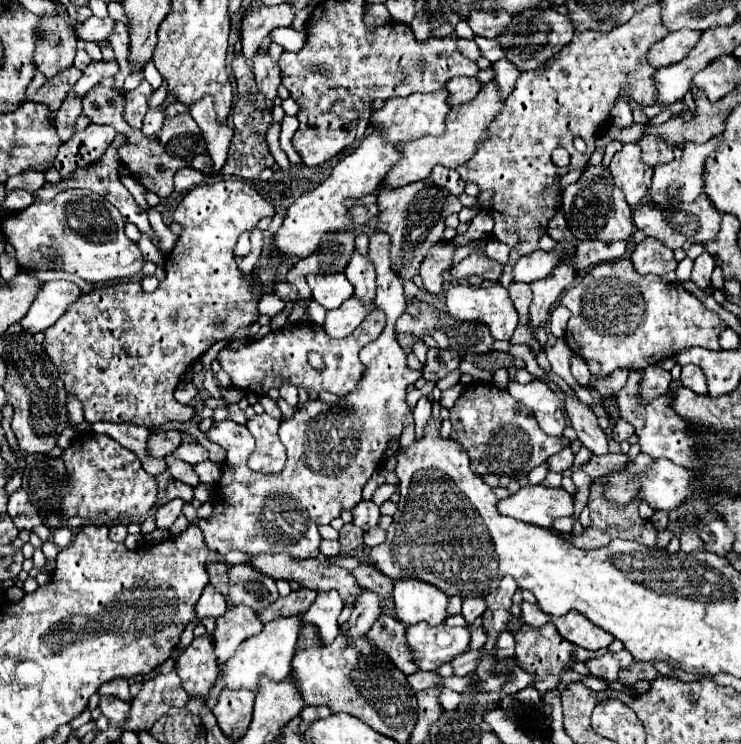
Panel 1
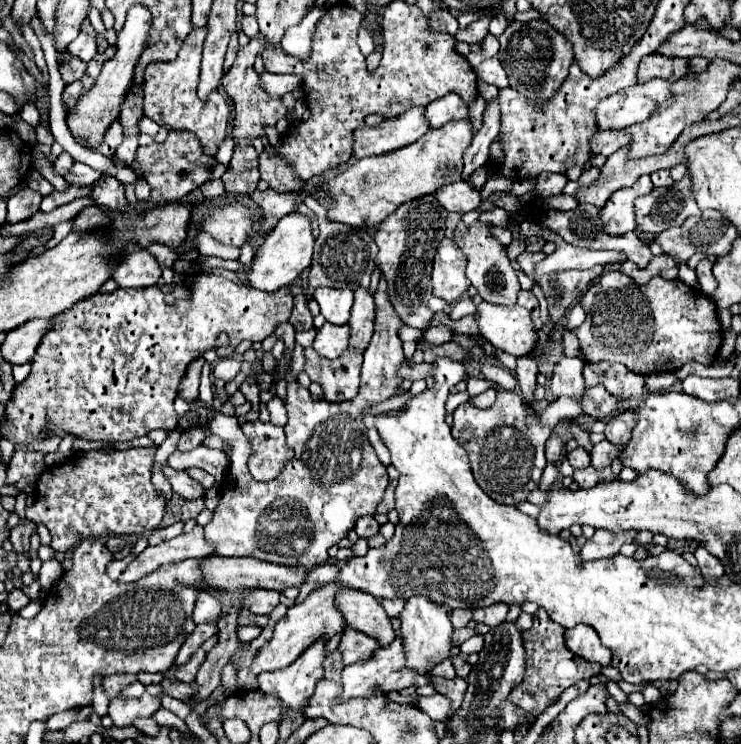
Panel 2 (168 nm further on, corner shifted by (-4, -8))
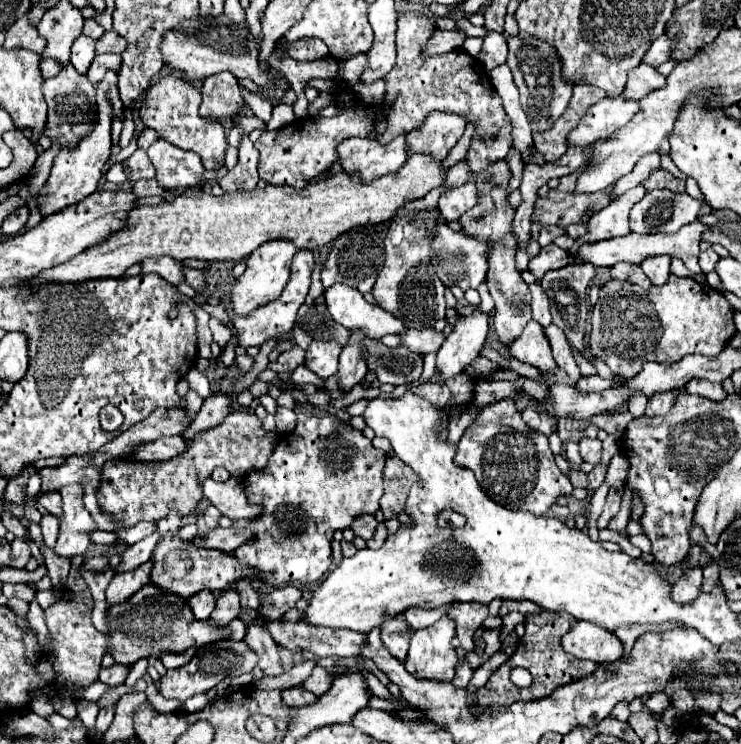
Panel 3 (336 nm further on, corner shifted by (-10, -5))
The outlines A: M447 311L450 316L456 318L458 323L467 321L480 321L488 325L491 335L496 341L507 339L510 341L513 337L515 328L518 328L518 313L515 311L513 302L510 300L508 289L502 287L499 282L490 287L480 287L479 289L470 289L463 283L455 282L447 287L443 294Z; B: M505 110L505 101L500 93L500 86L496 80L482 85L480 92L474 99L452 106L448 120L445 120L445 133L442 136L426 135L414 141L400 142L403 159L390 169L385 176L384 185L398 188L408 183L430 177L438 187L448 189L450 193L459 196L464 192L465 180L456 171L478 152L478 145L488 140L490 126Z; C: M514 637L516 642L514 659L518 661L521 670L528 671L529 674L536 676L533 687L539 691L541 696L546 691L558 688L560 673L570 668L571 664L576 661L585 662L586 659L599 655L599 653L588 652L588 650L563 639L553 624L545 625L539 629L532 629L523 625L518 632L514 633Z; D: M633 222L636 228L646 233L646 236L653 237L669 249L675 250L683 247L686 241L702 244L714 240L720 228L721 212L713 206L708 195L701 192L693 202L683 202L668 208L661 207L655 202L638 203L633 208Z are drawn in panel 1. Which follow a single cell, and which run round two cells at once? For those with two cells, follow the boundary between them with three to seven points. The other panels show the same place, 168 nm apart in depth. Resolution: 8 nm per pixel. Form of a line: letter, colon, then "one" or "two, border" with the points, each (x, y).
A: one
B: two, border (455, 169), (437, 164), (429, 173), (430, 176)
C: one
D: one

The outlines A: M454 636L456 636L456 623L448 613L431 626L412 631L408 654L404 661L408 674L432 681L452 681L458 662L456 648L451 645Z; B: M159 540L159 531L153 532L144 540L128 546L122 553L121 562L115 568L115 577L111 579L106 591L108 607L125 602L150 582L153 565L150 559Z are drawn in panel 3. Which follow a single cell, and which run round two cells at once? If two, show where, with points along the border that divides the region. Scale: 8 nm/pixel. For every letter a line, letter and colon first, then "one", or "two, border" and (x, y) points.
A: one
B: two, border (149, 561), (147, 560), (134, 568), (116, 573)

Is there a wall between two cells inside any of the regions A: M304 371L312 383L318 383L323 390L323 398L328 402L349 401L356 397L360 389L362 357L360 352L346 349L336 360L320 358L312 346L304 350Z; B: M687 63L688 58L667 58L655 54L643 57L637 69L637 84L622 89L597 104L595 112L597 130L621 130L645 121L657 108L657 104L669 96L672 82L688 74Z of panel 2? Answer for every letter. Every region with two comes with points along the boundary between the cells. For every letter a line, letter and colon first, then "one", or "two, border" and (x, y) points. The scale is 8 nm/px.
A: one
B: two, border (671, 82), (658, 77), (637, 84)

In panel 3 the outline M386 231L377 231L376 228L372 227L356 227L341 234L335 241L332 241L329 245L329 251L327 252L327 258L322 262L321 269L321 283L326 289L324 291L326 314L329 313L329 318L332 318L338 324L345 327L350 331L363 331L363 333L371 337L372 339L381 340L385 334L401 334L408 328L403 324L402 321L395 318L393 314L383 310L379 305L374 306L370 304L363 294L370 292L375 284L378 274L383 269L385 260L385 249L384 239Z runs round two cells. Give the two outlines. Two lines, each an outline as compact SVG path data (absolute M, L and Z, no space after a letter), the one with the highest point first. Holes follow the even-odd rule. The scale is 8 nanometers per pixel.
M356 227L341 234L329 245L327 258L322 262L321 283L329 288L333 285L347 285L360 290L362 295L370 292L385 260L384 239L386 231L372 227Z
M333 285L324 291L326 314L350 331L363 331L372 339L401 334L408 328L379 305L370 304L362 292L347 285Z

